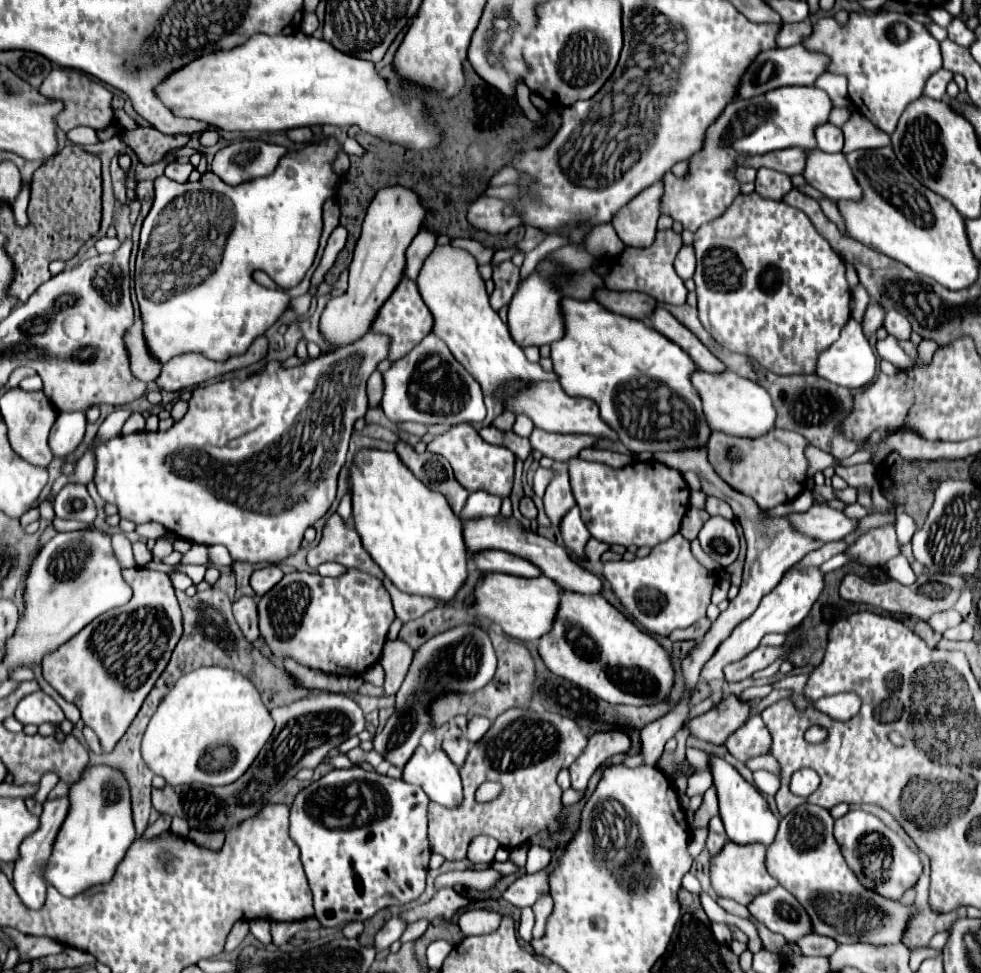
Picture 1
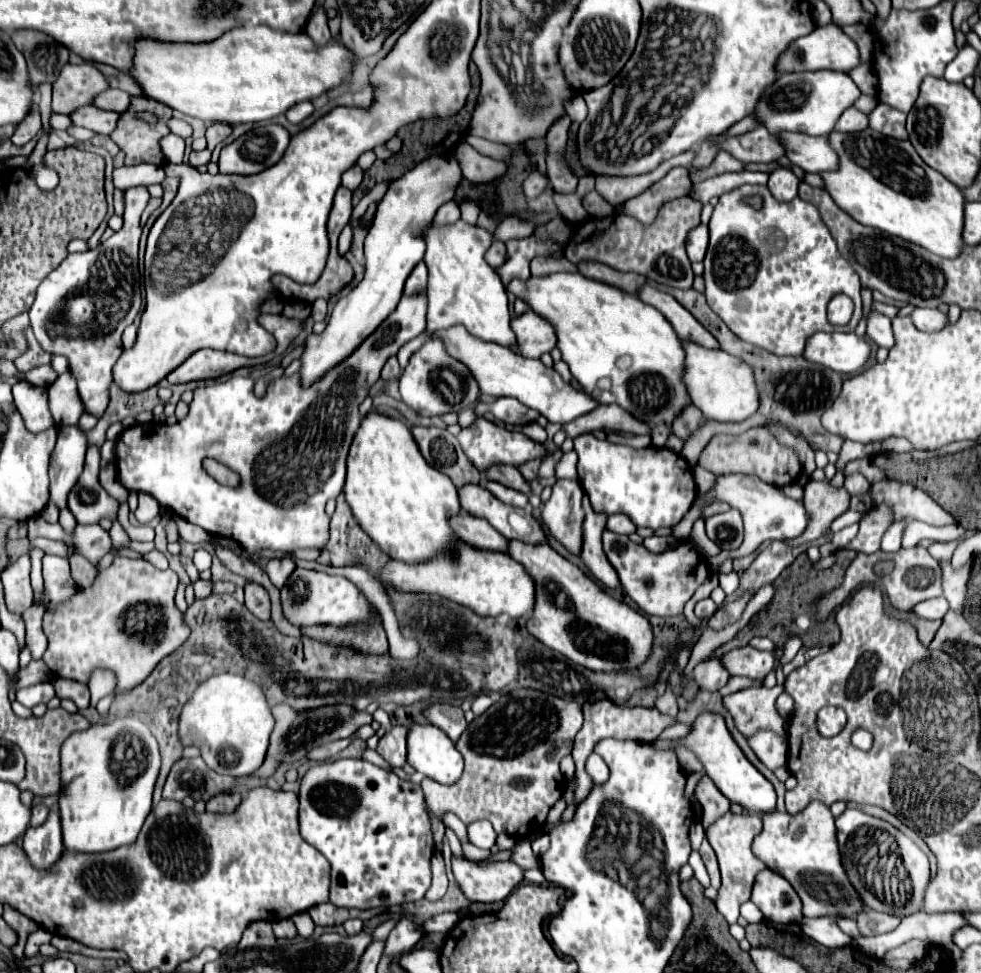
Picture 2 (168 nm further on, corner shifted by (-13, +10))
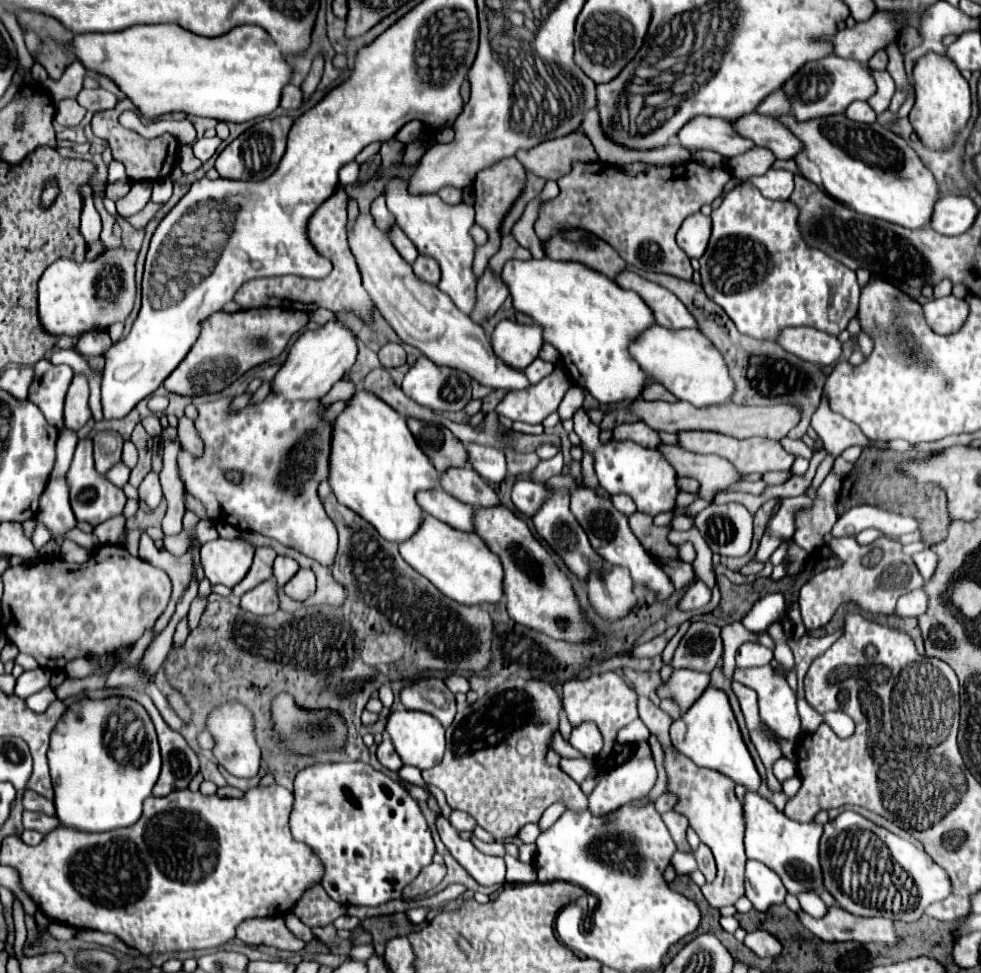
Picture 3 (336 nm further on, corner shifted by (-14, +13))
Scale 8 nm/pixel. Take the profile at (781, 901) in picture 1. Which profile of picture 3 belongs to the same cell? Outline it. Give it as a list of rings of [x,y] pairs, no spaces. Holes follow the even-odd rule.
[[[746,862],[746,898],[758,912],[766,912],[770,906],[784,904],[786,888],[774,870],[768,870],[762,862]]]

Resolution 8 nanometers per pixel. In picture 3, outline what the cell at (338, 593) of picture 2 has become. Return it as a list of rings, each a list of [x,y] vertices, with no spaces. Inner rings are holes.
[[[300,568],[294,578],[284,586],[286,596],[292,600],[306,600],[316,592],[316,574],[312,570]]]

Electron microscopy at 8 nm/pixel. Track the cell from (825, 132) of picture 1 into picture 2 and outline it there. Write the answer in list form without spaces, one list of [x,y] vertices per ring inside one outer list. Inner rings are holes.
[[[849,107],[837,121],[835,129],[837,131],[863,131],[863,129],[867,129],[867,125],[869,125],[869,117],[865,113],[861,113],[859,109]]]

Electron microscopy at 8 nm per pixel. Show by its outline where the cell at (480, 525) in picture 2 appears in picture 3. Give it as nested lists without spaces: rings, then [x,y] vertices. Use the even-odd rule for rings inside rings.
[[[442,488],[418,494],[418,502],[422,510],[450,524],[452,528],[462,532],[474,532],[474,506],[458,502],[454,496],[446,494]]]

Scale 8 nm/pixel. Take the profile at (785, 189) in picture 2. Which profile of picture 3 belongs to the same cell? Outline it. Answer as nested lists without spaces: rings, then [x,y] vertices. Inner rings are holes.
[[[768,170],[762,176],[752,176],[750,182],[770,200],[788,200],[794,190],[794,174],[788,170]]]

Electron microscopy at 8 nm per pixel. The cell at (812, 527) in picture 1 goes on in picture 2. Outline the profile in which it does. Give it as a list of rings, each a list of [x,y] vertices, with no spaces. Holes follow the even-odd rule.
[[[725,473],[725,475],[715,475],[715,483],[707,493],[699,493],[697,501],[693,501],[693,509],[689,509],[689,513],[685,513],[685,517],[701,517],[703,515],[703,507],[711,501],[725,501],[731,507],[739,509],[741,517],[743,517],[743,525],[745,525],[745,539],[741,543],[739,549],[733,549],[733,553],[729,551],[721,551],[715,557],[709,557],[709,565],[713,569],[713,575],[719,571],[719,567],[723,565],[725,559],[739,559],[745,557],[753,551],[757,551],[757,547],[763,541],[773,541],[773,539],[793,539],[799,537],[805,527],[807,527],[807,513],[803,507],[803,501],[795,501],[785,497],[777,487],[763,483],[759,477],[755,475],[741,475],[741,473]]]

